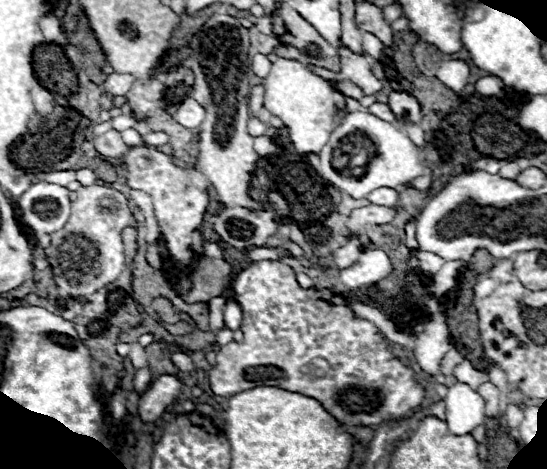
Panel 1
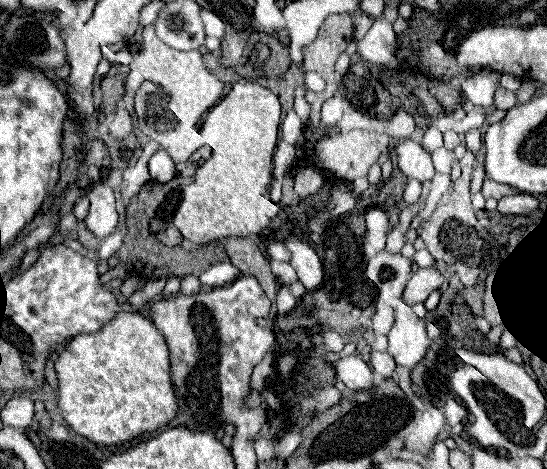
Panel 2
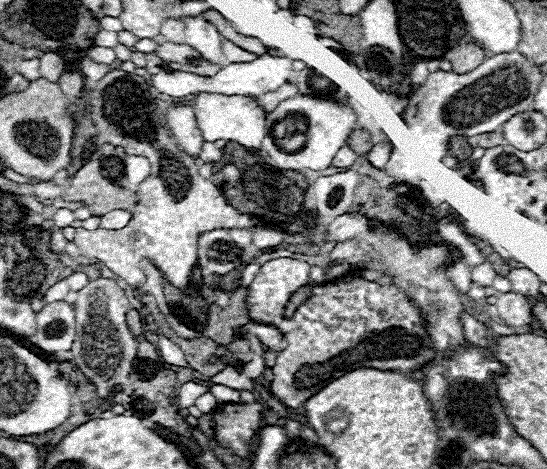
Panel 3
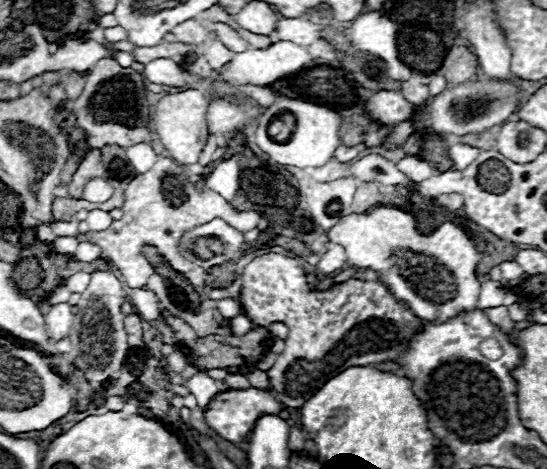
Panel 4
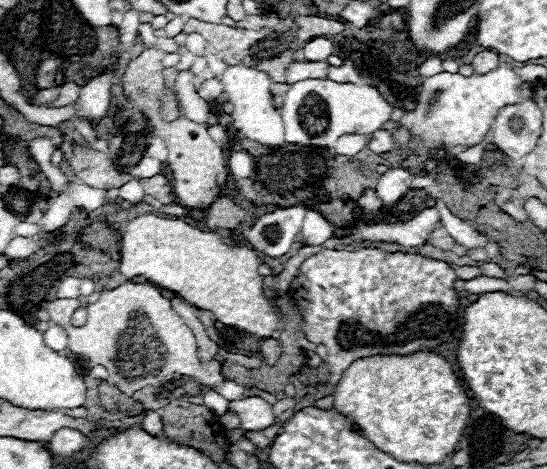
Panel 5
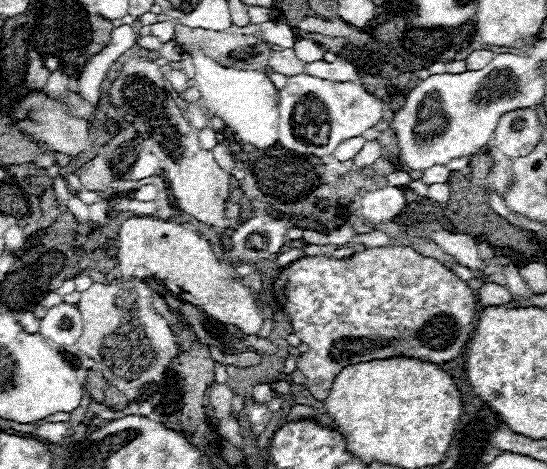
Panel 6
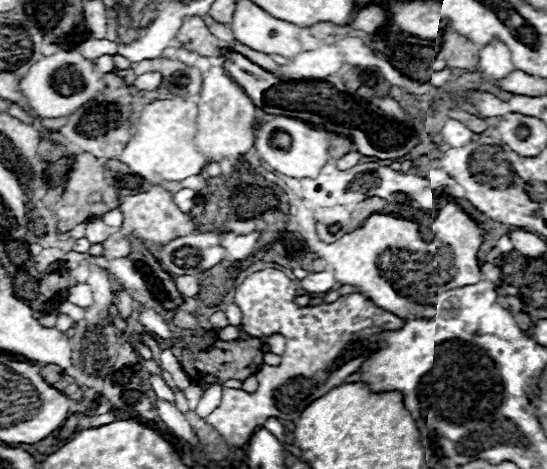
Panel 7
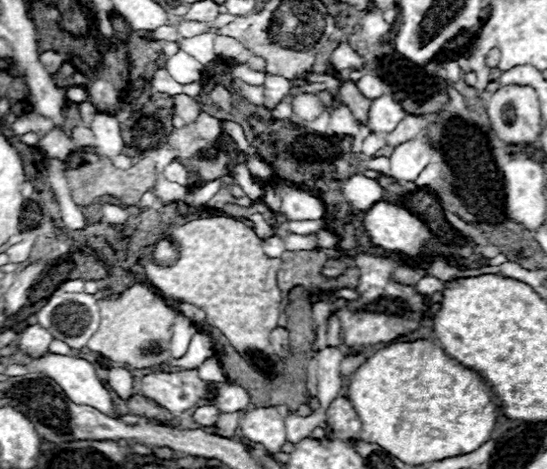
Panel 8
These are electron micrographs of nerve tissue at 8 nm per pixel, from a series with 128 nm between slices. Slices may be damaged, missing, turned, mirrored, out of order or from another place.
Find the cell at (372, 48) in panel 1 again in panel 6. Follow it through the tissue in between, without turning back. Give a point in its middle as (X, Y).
(258, 16)

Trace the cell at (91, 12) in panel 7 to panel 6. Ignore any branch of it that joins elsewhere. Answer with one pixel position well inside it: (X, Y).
(140, 4)

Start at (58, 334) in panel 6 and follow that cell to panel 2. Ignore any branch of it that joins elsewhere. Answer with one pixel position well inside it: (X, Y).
(147, 15)

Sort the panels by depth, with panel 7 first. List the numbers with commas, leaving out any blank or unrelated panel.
7, 4, 3, 1, 6, 5, 2, 8

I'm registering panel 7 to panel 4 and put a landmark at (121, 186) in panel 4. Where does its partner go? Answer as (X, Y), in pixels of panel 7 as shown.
(121, 196)

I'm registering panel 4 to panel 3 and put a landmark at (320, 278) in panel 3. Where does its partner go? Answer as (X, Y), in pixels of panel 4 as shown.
(324, 272)

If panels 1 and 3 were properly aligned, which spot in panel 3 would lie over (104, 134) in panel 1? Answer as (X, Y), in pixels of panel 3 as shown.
(73, 235)

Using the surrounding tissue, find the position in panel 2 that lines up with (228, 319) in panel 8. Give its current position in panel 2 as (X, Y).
(190, 192)

